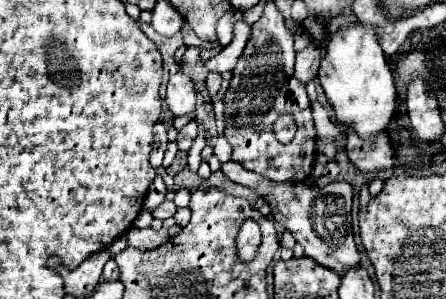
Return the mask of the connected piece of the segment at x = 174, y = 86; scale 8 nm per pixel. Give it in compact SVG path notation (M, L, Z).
M177 72L171 76L167 86L167 106L175 116L195 110L195 96L195 84L187 74Z

